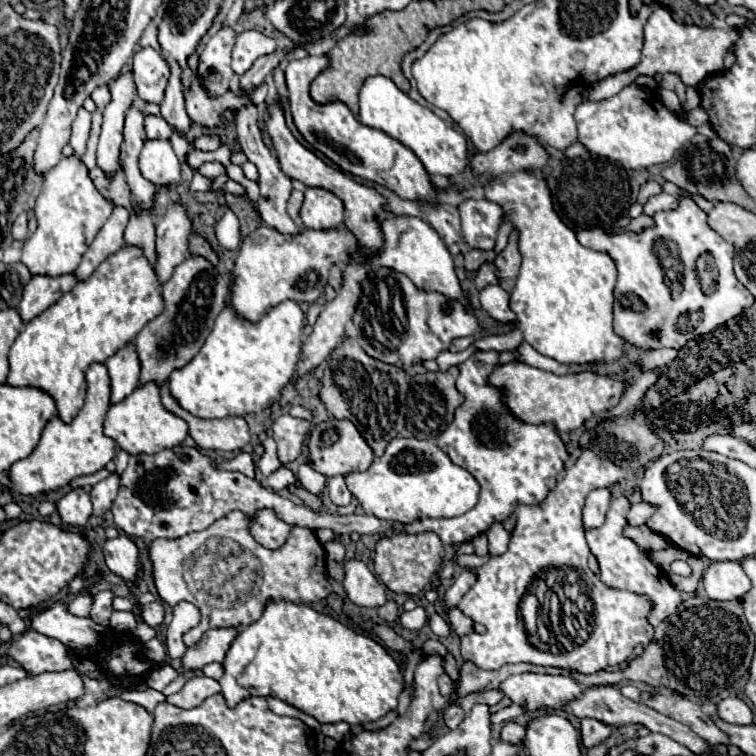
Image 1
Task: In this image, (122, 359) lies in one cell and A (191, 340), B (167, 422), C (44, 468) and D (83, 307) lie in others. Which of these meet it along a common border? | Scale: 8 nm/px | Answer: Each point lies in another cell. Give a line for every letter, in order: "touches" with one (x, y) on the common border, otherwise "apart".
A: touches (139, 362)
B: touches (125, 397)
C: touches (109, 381)
D: touches (117, 351)

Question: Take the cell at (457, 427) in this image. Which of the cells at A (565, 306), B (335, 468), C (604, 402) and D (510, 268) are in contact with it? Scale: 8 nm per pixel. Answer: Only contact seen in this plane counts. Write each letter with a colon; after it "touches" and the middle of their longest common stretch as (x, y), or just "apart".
A: touches (479, 350)
B: apart
C: touches (512, 415)
D: apart

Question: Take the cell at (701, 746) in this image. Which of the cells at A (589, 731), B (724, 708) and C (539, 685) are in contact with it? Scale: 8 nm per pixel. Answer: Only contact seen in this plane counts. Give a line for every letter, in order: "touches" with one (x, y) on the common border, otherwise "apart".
A: touches (599, 721)
B: apart
C: touches (574, 699)

